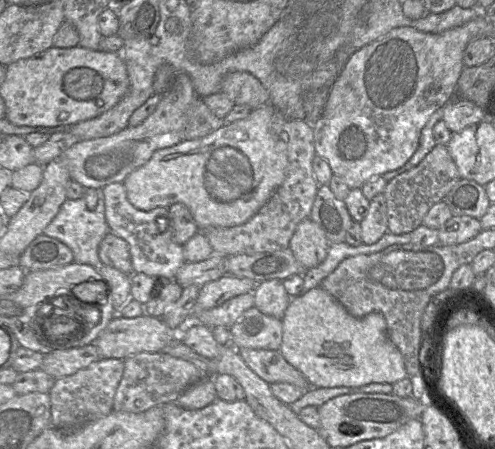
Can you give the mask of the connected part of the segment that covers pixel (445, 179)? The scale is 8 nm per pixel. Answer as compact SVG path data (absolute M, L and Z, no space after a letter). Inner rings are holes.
M437 144L416 167L387 182L383 193L387 207L388 232L395 235L411 233L422 225L430 208L442 201L460 179L447 145Z

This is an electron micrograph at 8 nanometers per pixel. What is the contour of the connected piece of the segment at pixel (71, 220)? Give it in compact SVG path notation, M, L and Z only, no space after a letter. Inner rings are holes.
M97 189L98 201L94 210L86 206L85 197L77 200L66 199L58 214L44 229L45 236L55 238L69 247L73 253L75 263L88 264L99 269L103 264L98 255L98 248L110 228L105 219L105 203L102 189Z

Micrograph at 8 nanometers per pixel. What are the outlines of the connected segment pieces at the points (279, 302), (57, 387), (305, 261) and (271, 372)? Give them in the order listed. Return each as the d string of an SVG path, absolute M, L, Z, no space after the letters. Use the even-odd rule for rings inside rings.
M272 279L258 283L253 294L254 306L258 310L282 320L291 297L286 292L281 280Z
M100 359L76 373L55 380L50 396L51 426L72 431L113 411L114 397L124 371L124 360Z
M307 218L298 224L289 248L305 270L308 270L325 260L330 245L321 227Z
M237 349L248 367L269 384L283 382L303 391L311 388L305 376L282 356L279 350Z

